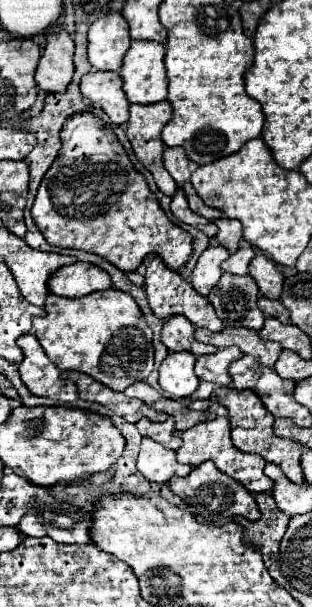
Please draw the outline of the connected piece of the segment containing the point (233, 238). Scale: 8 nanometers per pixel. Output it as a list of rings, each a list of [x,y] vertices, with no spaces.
[[[219,218],[219,220],[215,220],[215,224],[219,228],[219,232],[217,232],[219,244],[225,246],[225,248],[229,248],[229,252],[233,254],[237,250],[237,246],[239,246],[239,240],[243,238],[243,234],[241,234],[241,222],[237,222],[233,218],[229,218],[229,220],[227,218]]]

